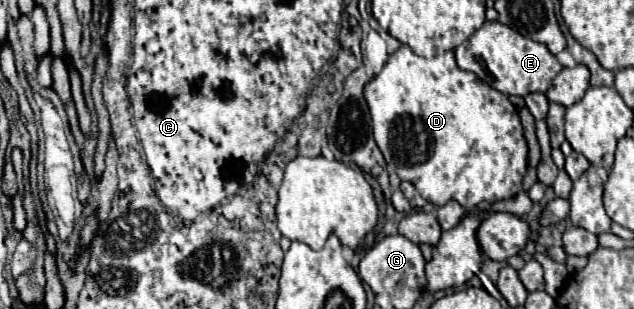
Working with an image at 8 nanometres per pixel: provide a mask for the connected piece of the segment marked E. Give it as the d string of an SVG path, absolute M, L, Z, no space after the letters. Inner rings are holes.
M486 21L468 41L464 41L456 49L456 63L460 69L476 73L482 81L492 81L492 87L504 95L522 97L528 93L546 93L552 79L562 71L562 65L544 43L522 37L500 21Z

